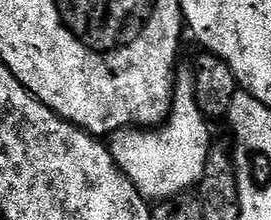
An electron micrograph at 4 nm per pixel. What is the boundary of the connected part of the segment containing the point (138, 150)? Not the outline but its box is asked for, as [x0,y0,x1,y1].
[109,71,213,202]

